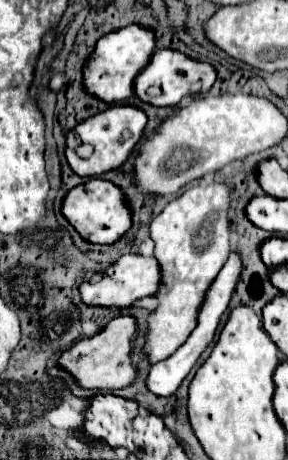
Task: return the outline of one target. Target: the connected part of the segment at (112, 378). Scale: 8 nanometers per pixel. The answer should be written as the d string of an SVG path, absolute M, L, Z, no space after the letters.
M122 315L112 319L98 335L88 337L72 345L68 351L62 353L60 365L70 371L76 381L94 391L114 391L114 389L124 389L132 385L136 379L136 367L132 363L132 341L136 337L136 319L132 315Z

